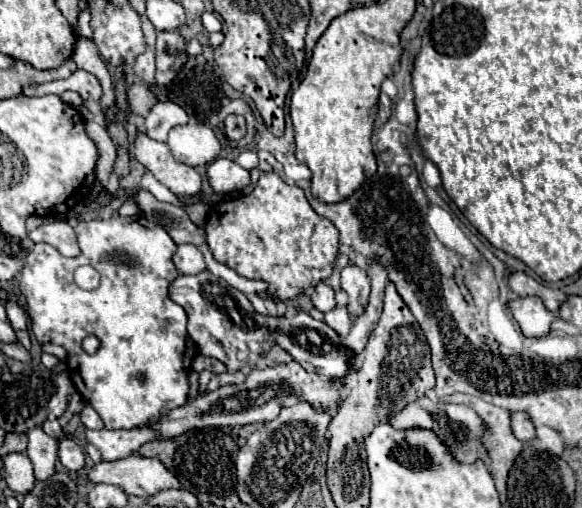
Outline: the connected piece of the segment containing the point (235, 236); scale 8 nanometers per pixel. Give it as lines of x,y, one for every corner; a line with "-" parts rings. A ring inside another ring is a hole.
263,172
251,194
217,204
205,224
215,260
245,278
269,282
267,296
289,300
331,276
339,254
333,222
319,216
299,186
289,186
275,172

